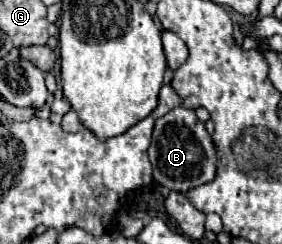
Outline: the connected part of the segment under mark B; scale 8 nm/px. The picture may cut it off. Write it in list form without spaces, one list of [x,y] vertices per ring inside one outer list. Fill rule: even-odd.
[[[176,107],[156,121],[152,143],[148,147],[148,157],[152,163],[152,177],[156,185],[162,185],[170,191],[184,193],[196,185],[212,181],[212,177],[216,175],[216,149],[214,149],[210,135],[208,135],[208,145],[206,141],[200,141],[200,149],[198,149],[196,127],[198,127],[196,111],[186,109],[186,107]]]

